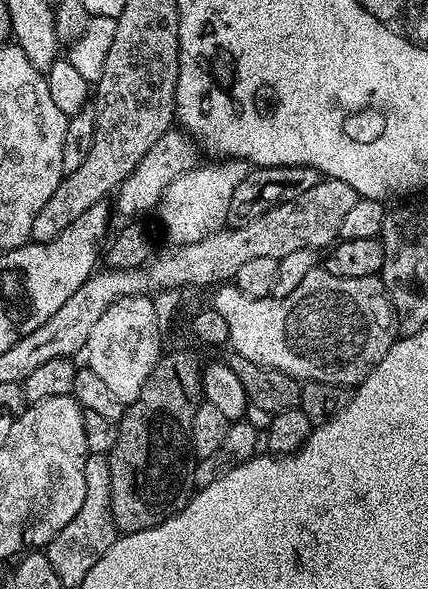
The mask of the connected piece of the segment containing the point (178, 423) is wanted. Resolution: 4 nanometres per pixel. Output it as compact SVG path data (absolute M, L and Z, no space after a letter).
M182 351L163 354L152 369L140 397L123 410L117 422L115 447L109 451L110 512L119 532L131 535L168 521L195 490L190 434L192 417L203 402L200 365Z

